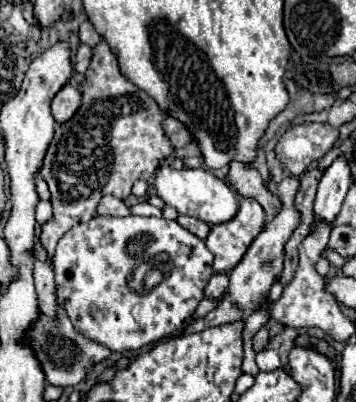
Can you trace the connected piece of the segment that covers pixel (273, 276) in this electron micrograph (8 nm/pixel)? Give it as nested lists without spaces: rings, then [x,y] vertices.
[[[287,176],[287,178],[281,180],[281,184],[277,186],[277,196],[281,200],[279,212],[273,216],[273,220],[265,222],[261,234],[253,240],[251,248],[243,256],[243,260],[229,274],[229,288],[227,288],[227,294],[223,296],[223,300],[219,300],[219,304],[207,316],[203,316],[199,320],[187,320],[185,322],[185,334],[201,332],[203,328],[209,328],[209,326],[221,326],[221,324],[245,320],[247,316],[251,316],[259,308],[261,300],[269,294],[271,286],[281,278],[283,262],[285,262],[285,244],[291,238],[293,230],[301,222],[301,212],[295,208],[297,192],[299,192],[299,178],[297,176]]]

